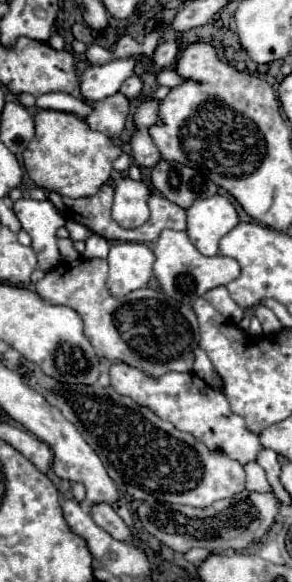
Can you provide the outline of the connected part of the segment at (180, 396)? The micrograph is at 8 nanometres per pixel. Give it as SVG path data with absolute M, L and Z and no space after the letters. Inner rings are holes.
M113 363L109 375L111 387L119 395L131 397L135 403L141 403L141 407L149 407L157 417L173 423L179 431L191 433L195 439L201 439L209 447L209 451L221 451L231 459L237 459L241 465L257 461L257 453L263 449L259 437L247 431L245 419L229 409L223 391L209 387L195 373L169 371L169 375L153 379L137 367L129 367L127 363Z

